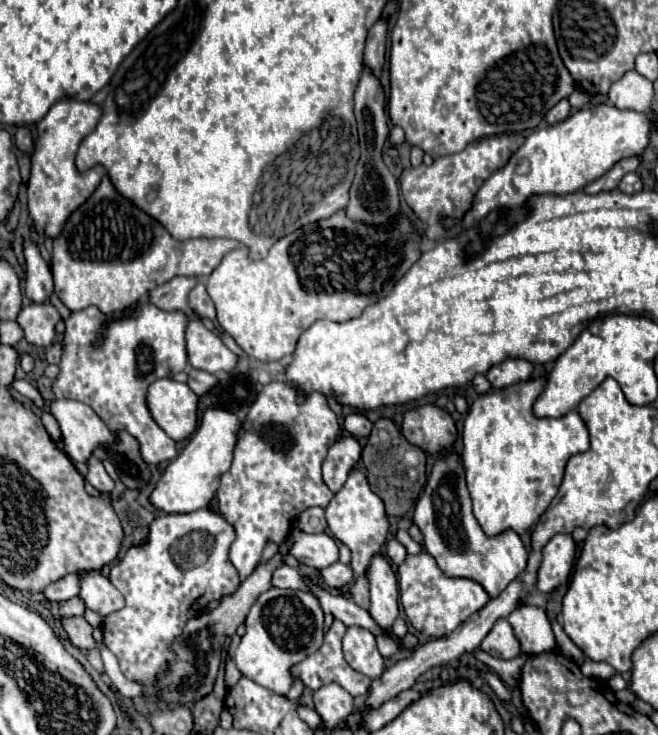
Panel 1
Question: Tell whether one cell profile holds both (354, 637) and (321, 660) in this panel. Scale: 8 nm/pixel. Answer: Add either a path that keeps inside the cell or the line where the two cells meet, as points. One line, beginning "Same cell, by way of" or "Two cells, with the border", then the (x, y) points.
Two cells, with the border (346, 626), (346, 632), (342, 639), (342, 651), (345, 660), (353, 670), (361, 672), (361, 674), (365, 674), (365, 676), (369, 676), (372, 679)

